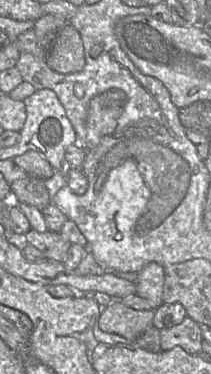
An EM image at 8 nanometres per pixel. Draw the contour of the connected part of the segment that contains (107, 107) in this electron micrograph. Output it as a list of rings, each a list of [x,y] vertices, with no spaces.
[[[111,88],[90,101],[86,132],[91,146],[97,145],[100,138],[111,135],[115,131],[126,99],[122,90]]]

